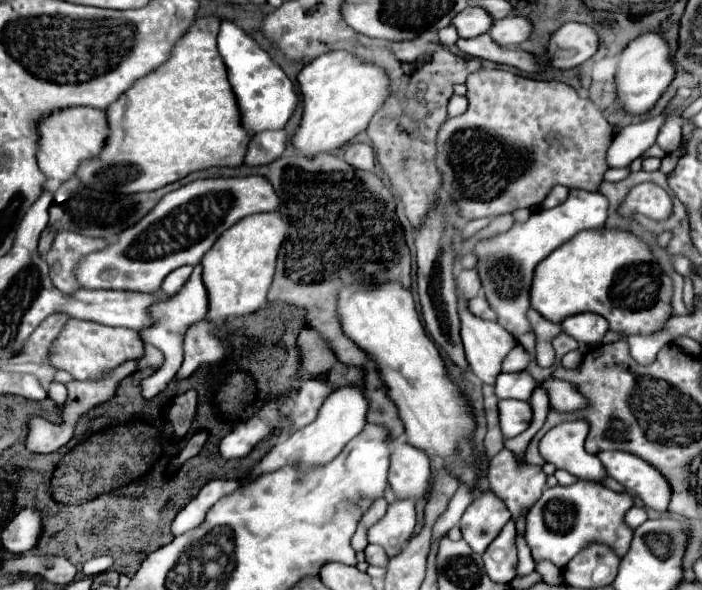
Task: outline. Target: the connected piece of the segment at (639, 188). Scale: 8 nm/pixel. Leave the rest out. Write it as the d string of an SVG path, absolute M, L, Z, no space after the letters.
M640 183L628 193L620 213L628 217L634 213L644 213L650 219L666 219L672 213L672 201L662 187L654 183Z

